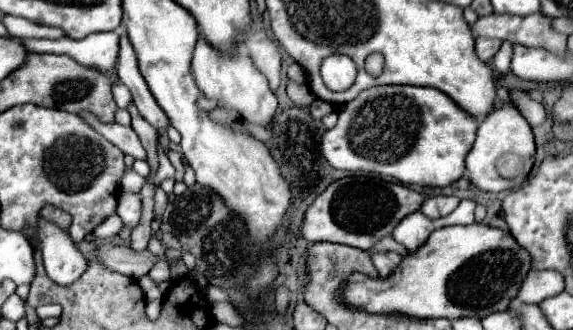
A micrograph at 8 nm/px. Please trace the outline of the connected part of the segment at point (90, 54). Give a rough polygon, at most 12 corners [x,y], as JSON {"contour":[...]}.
{"contour":[[118,34],[82,40],[20,40],[28,52],[58,52],[112,72]]}

